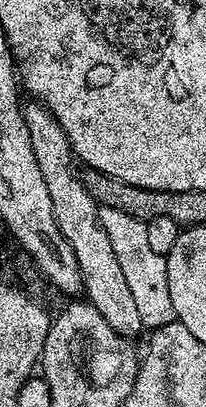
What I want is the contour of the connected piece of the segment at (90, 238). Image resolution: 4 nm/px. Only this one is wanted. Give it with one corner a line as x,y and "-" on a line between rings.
27,103
24,115
28,138
32,138
32,154
36,154
40,174
44,174
44,182
48,185
48,198
52,198
52,214
56,214
60,234
68,238
68,246
72,246
72,254
76,254
76,262
80,266
85,299
96,306
96,310
100,310
104,322
108,322
112,330
116,330
121,336
134,338
137,332
143,331
140,310
132,299
132,290
124,278
124,270
120,270
120,262
116,262
112,242
108,242
108,234
98,217
100,206
94,201
92,194
88,194
79,169
74,169
76,157
68,138
61,126
54,121
54,115
43,104

